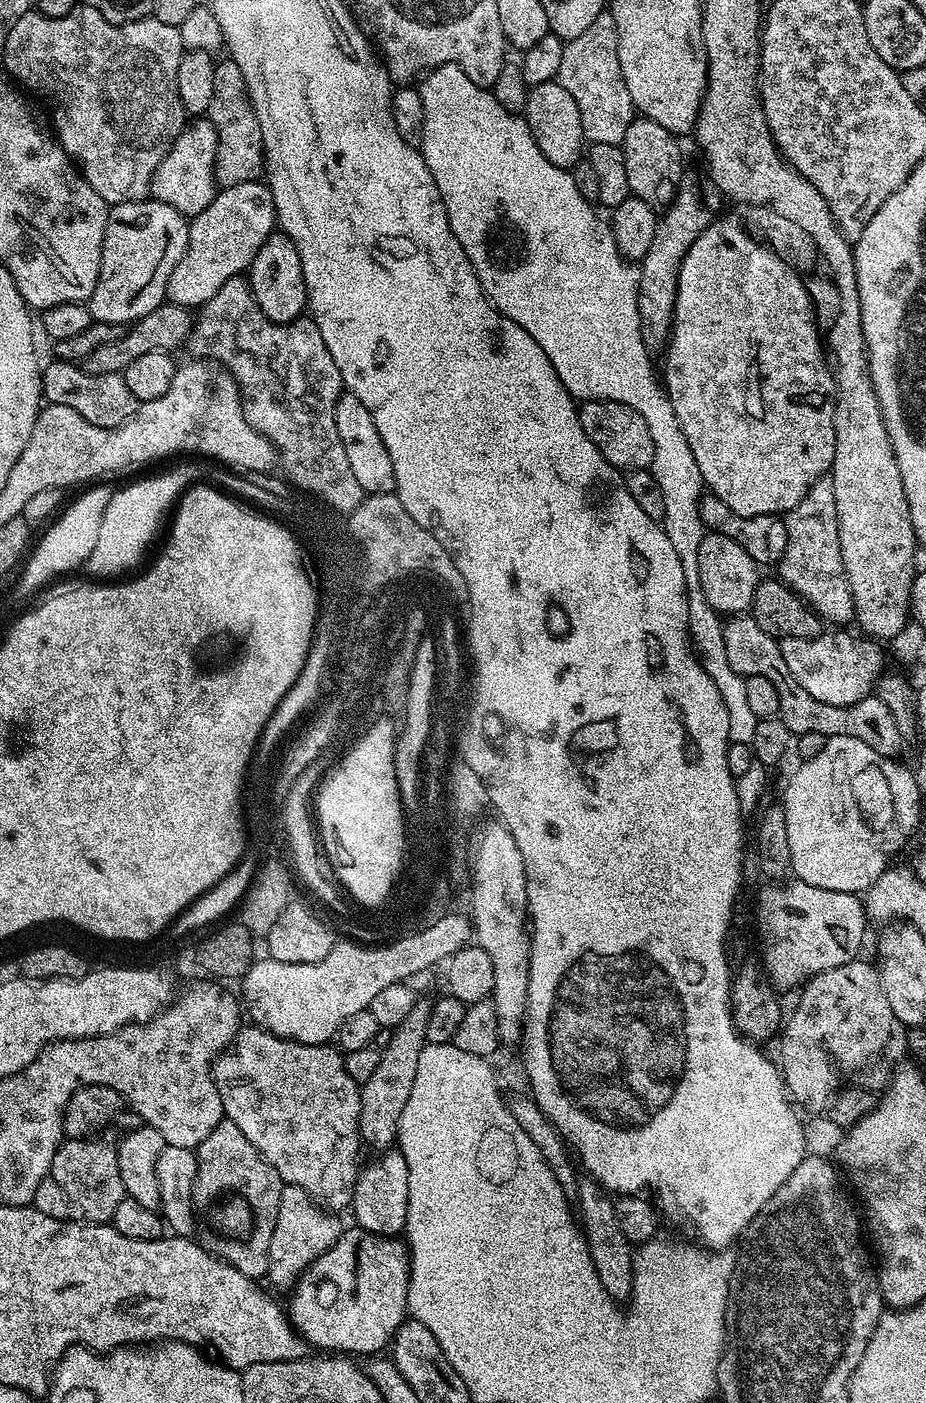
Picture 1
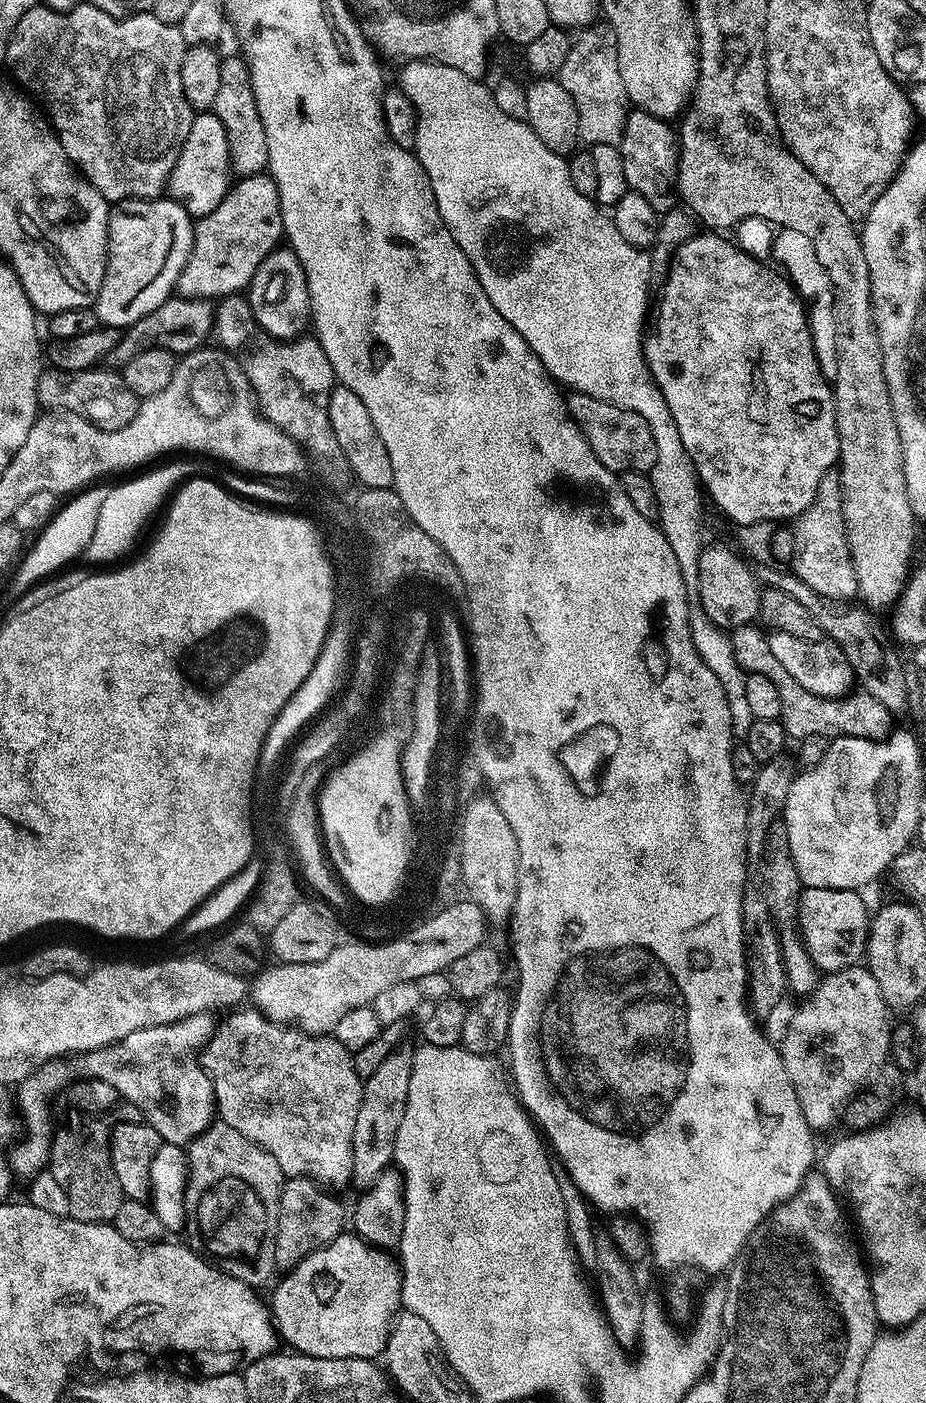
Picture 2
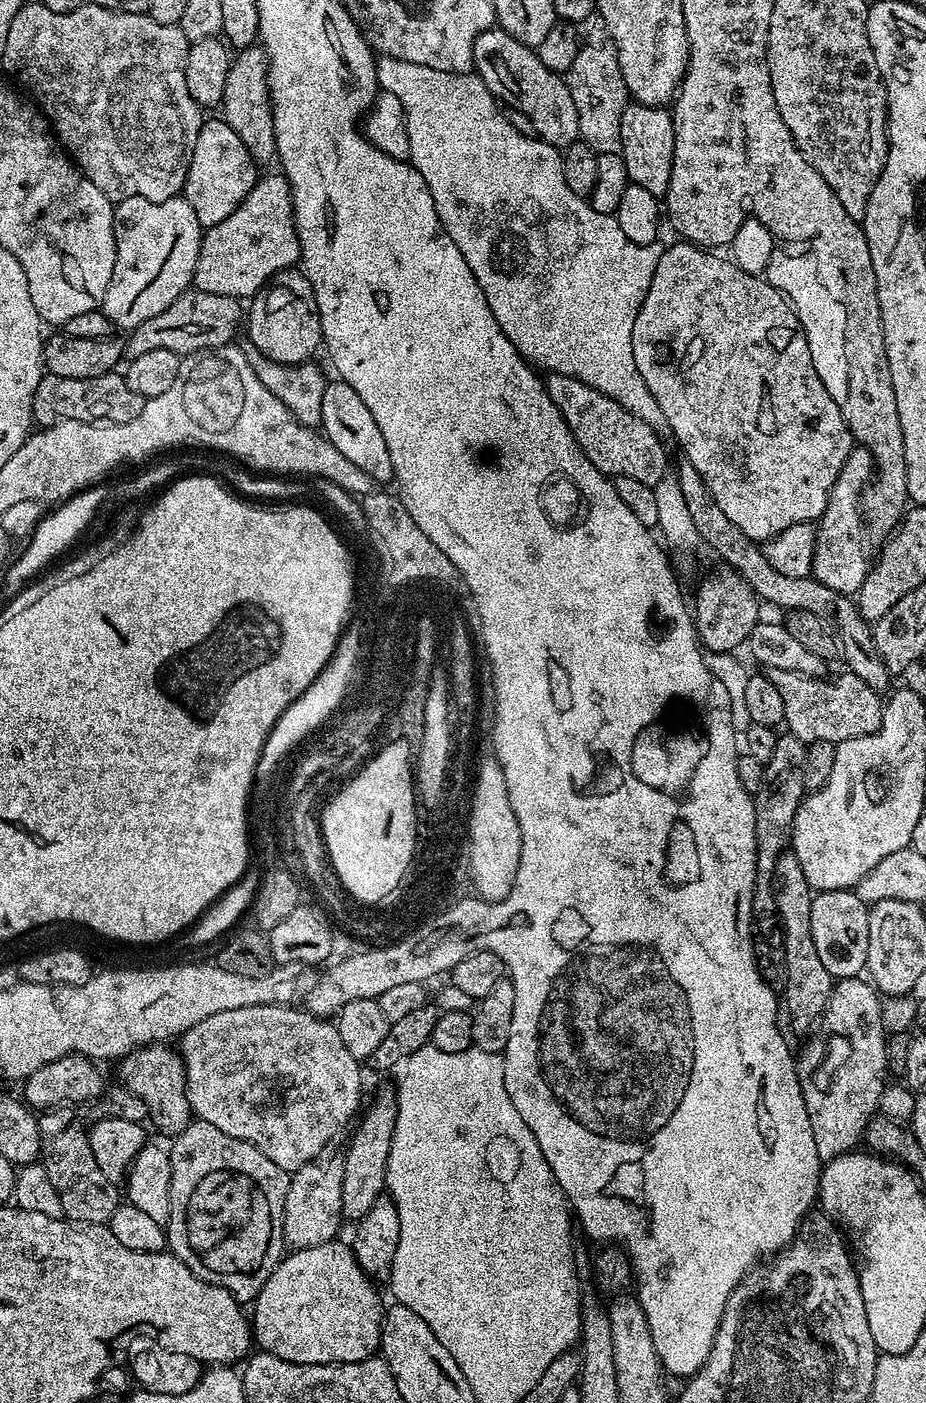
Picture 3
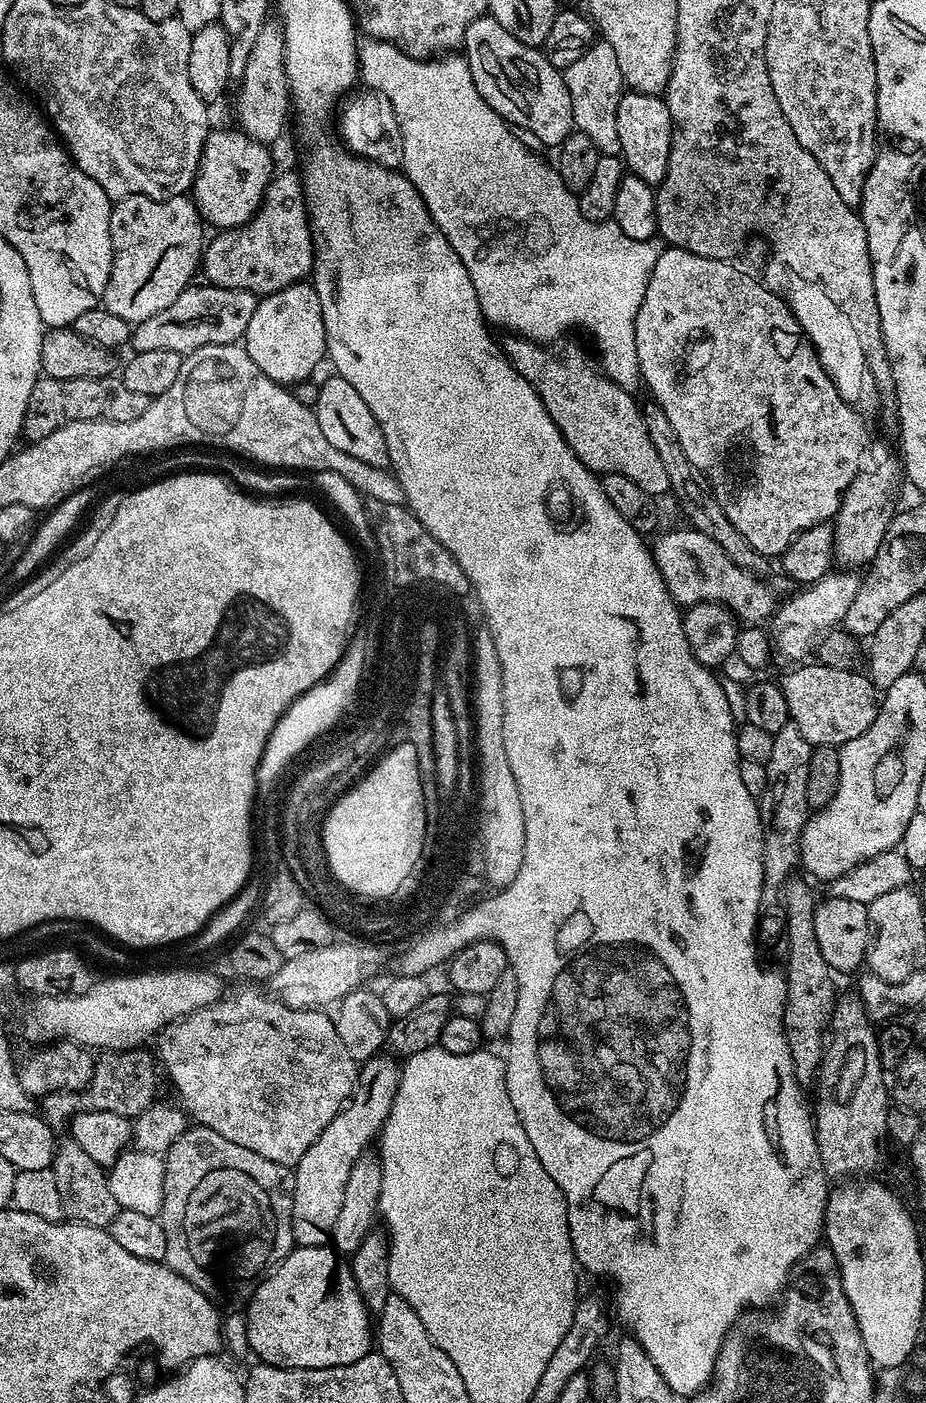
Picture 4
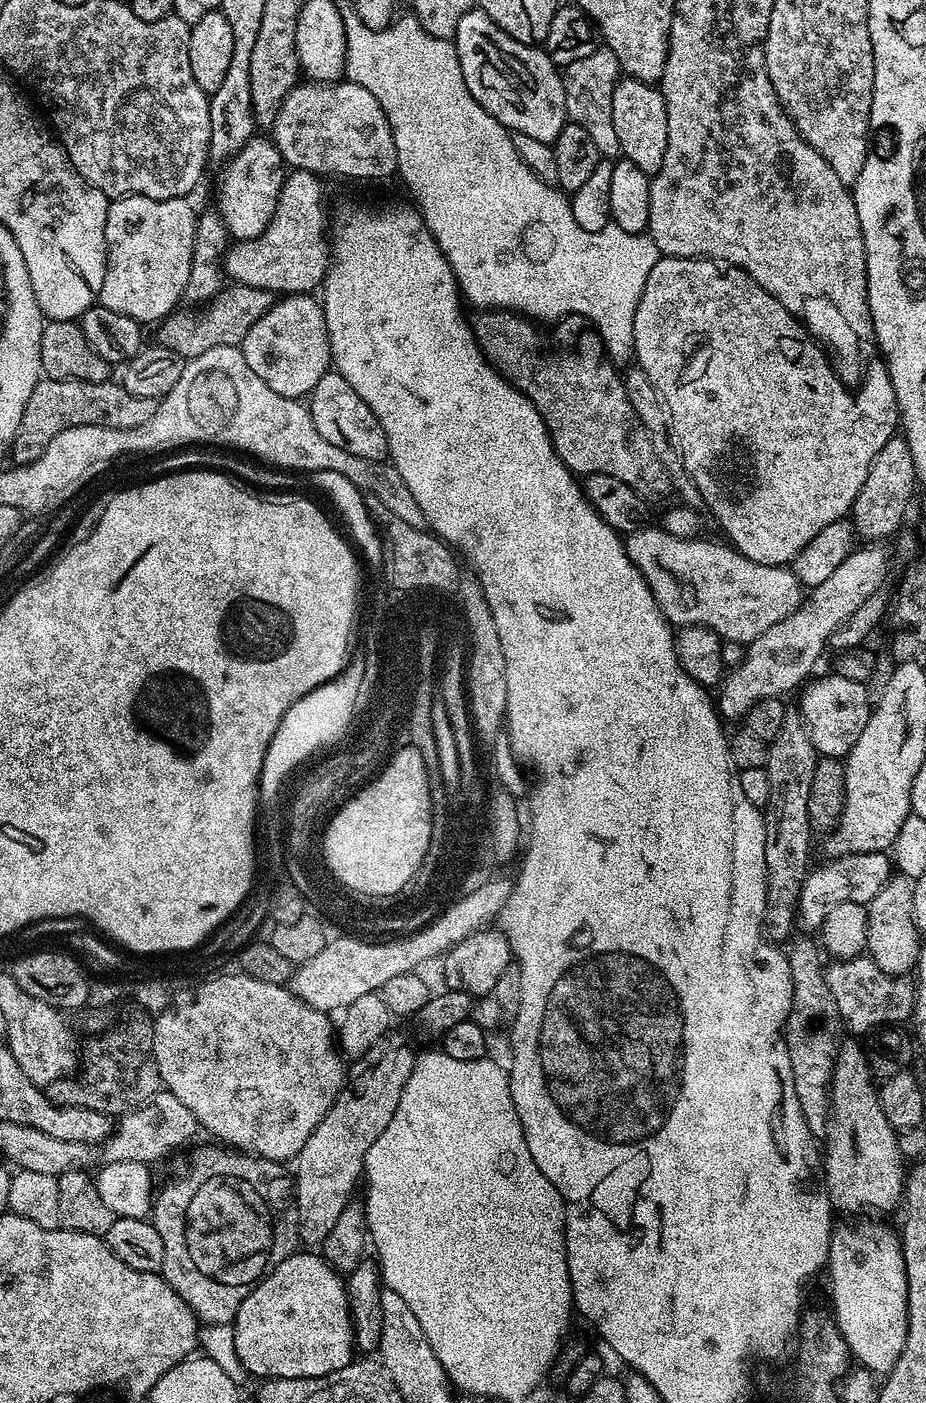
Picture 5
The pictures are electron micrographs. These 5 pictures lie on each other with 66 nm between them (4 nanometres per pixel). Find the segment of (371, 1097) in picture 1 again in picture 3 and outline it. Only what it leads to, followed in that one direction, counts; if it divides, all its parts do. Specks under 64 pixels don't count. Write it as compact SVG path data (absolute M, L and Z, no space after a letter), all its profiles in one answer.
M395 1087L380 1088L372 1096L372 1101L363 1109L359 1117L360 1125L348 1144L342 1159L342 1210L343 1219L349 1222L361 1220L374 1206L376 1200L381 1199L386 1185L386 1162L390 1158L390 1142L394 1138L394 1122L398 1122L398 1098Z

